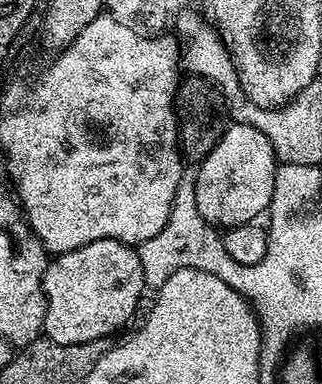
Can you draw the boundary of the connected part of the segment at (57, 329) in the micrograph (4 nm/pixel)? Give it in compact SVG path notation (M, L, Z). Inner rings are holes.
M110 238L95 240L86 246L75 248L66 254L56 255L45 269L45 313L44 333L58 344L83 344L99 337L110 337L137 310L141 293L146 293L143 264L136 249L125 242Z

